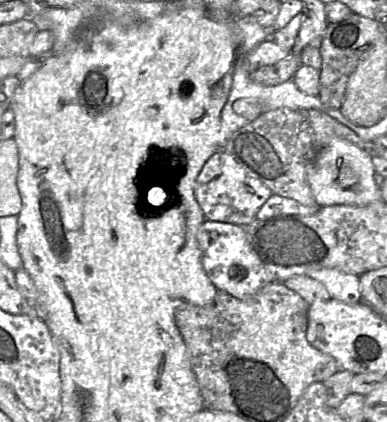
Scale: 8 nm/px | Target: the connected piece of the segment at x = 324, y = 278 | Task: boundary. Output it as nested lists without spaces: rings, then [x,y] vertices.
[[[322,268],[308,273],[327,288],[331,298],[346,304],[362,301],[360,276],[344,273],[334,268]]]

